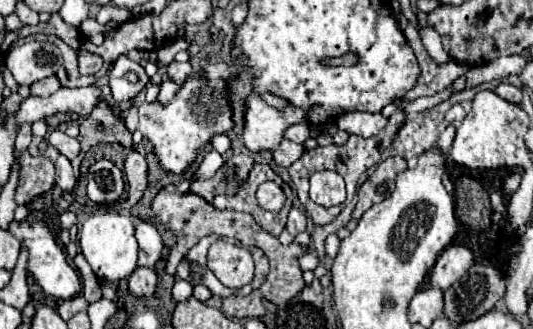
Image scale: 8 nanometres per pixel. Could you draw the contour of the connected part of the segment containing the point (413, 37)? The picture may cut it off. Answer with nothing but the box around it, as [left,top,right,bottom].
[403,24,469,100]

